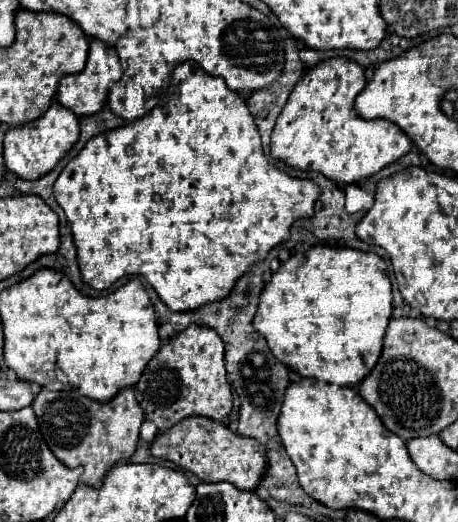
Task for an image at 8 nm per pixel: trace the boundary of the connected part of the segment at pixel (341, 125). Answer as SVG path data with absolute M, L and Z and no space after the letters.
M331 58L307 70L275 124L271 156L297 170L321 172L345 186L371 178L381 168L405 156L411 150L411 140L399 126L387 120L363 120L355 112L355 98L363 86L363 68L347 58Z

